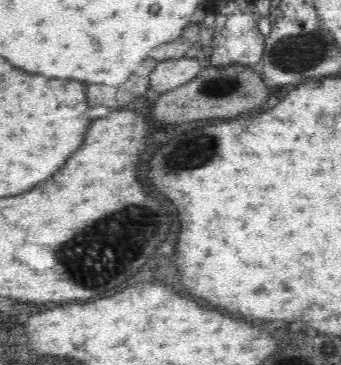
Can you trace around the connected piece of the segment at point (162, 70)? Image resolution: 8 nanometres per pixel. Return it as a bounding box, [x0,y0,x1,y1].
[150,56,202,93]

